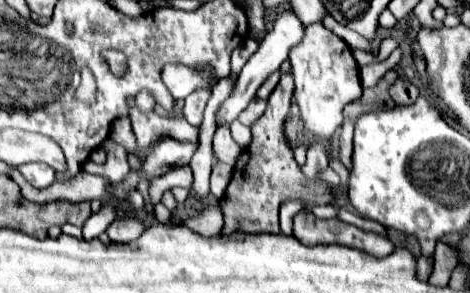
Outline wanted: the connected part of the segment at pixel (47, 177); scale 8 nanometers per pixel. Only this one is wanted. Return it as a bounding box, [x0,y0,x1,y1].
[17,162,55,188]

